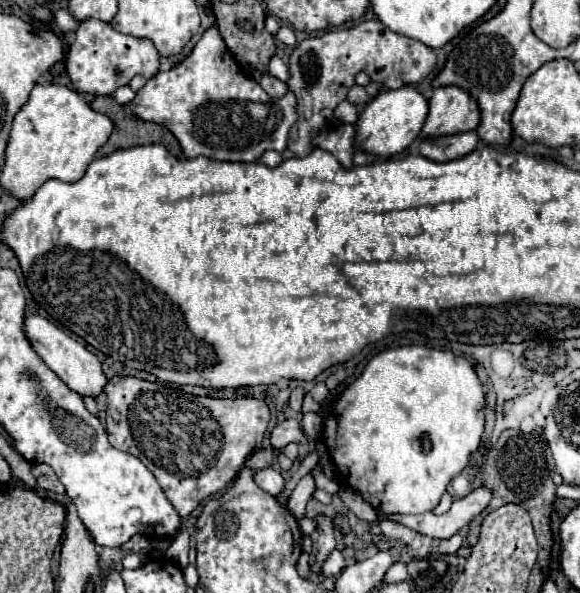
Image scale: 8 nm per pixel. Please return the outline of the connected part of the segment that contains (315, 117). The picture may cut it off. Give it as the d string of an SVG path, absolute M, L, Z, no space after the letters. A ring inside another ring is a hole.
M378 19L362 21L356 27L330 31L318 37L308 37L296 45L288 59L288 89L296 95L298 121L288 133L288 149L296 157L306 157L314 147L312 139L316 133L332 123L332 113L340 101L346 99L350 87L354 87L356 73L364 71L372 81L384 85L386 89L398 89L408 83L418 83L428 79L434 71L436 55L430 47L410 37L390 31ZM310 97L310 111L308 111Z

